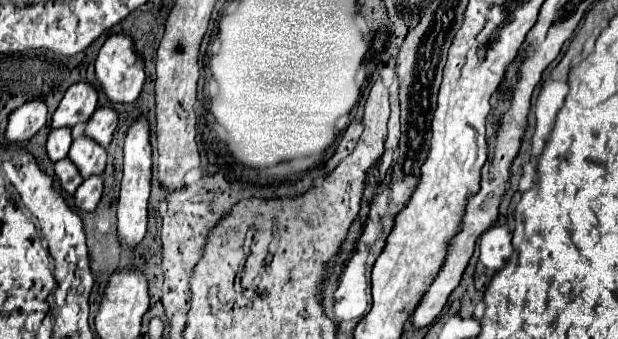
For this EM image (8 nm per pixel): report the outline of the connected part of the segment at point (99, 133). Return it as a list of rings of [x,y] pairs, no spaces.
[[[102,106],[102,108],[96,108],[96,112],[90,116],[86,124],[86,136],[94,138],[102,146],[108,146],[116,126],[118,126],[116,110],[110,106]]]

